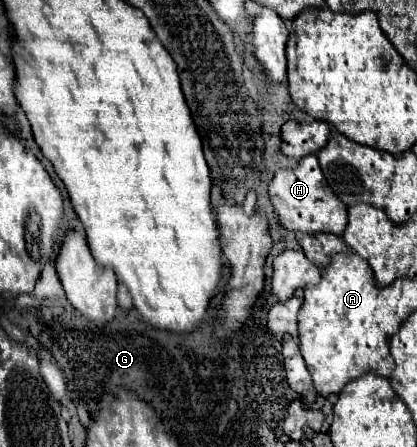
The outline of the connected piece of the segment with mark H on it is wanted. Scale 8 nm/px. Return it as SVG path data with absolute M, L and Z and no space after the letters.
M315 155L303 157L295 169L277 171L273 181L269 183L269 197L279 223L289 231L341 235L347 227L347 207L327 187Z

